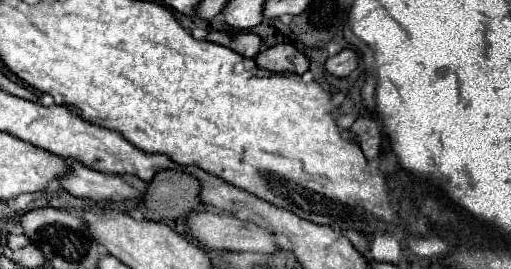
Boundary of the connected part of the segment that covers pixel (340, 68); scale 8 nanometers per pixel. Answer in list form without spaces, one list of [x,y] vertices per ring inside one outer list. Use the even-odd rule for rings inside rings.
[[[347,48],[347,50],[341,50],[339,54],[327,58],[325,62],[325,70],[335,76],[335,78],[347,78],[359,64],[359,56],[355,50]]]

